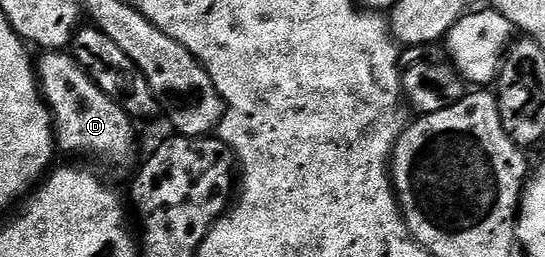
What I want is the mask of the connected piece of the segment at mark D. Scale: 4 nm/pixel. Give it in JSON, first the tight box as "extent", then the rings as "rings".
{"extent":[38,50,137,164],"rings":[[[48,50],[41,56],[44,57],[38,60],[40,91],[52,112],[59,151],[97,156],[108,164],[130,163],[136,156],[137,125],[133,117],[114,98],[102,94],[100,87],[88,77],[88,71],[67,51]]]}

